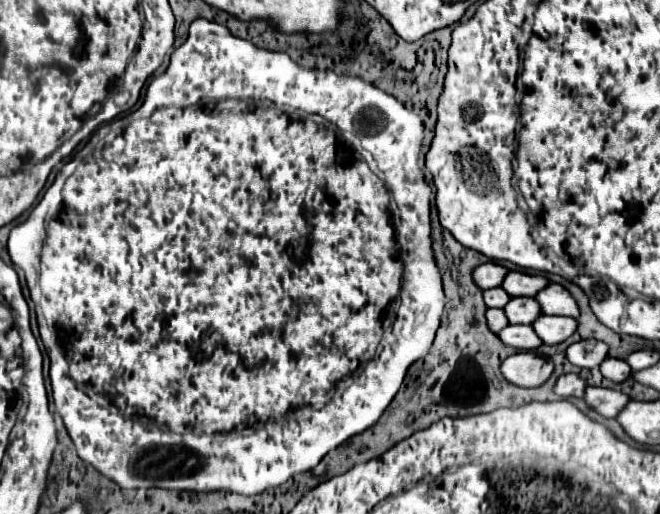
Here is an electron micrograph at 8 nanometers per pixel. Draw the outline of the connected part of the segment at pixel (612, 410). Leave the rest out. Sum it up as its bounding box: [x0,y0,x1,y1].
[585,386,631,418]

